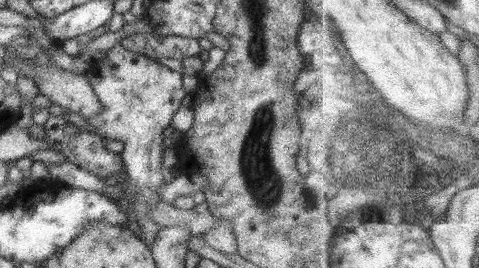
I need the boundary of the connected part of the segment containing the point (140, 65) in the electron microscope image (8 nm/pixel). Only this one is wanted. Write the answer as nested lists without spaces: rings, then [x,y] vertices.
[[[120,43],[105,52],[107,58],[104,62],[91,62],[85,71],[95,95],[103,104],[99,117],[86,121],[106,141],[117,140],[125,144],[121,154],[122,163],[125,177],[133,183],[133,188],[127,191],[130,197],[119,202],[119,205],[128,211],[131,221],[141,227],[147,239],[145,243],[151,247],[155,243],[155,234],[163,228],[150,216],[150,209],[163,201],[158,192],[166,184],[161,173],[165,150],[162,133],[171,126],[177,109],[183,107],[182,102],[187,94],[182,84],[183,75],[159,65],[153,58],[127,51]]]

